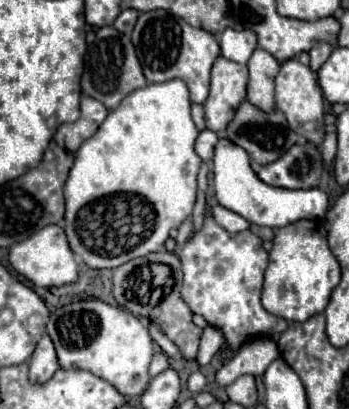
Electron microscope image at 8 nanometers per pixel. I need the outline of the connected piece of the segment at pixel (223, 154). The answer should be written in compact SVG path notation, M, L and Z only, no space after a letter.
M219 140L215 146L213 156L213 186L215 186L215 198L221 206L227 210L233 210L241 214L245 220L267 226L267 228L283 228L287 224L293 224L297 220L321 220L325 218L329 200L327 194L319 188L311 190L287 190L287 188L275 188L259 180L259 176L249 166L249 156L243 152L243 148L235 148L229 140Z

